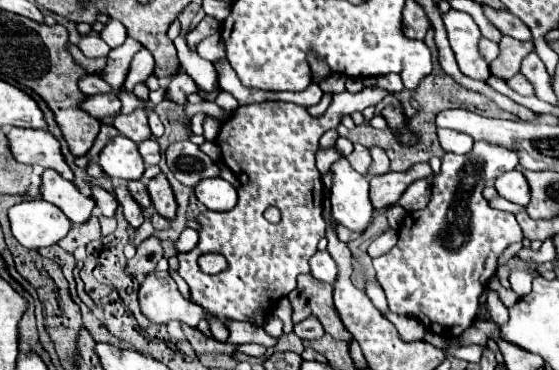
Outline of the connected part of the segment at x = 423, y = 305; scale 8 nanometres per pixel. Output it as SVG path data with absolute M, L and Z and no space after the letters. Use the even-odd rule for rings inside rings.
M475 141L473 149L467 155L443 155L441 173L437 173L431 181L429 205L425 209L407 213L399 229L397 245L389 253L373 259L377 281L383 287L389 309L393 313L417 317L427 331L447 339L461 335L469 325L475 323L479 311L479 297L487 289L489 279L495 275L499 257L511 243L523 241L523 231L515 215L493 209L483 197L483 189L487 181L497 179L499 175L515 169L517 163L517 153L497 145L489 145L485 141Z

